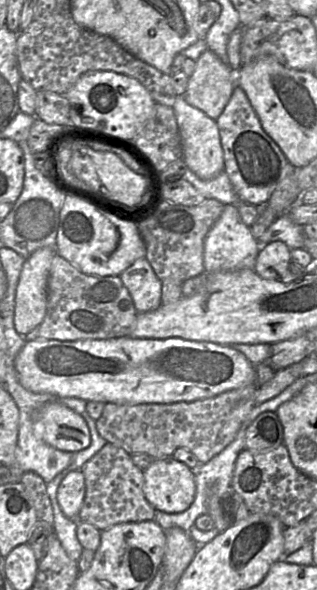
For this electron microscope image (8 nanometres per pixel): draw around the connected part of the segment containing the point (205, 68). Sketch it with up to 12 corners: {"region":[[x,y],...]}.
{"region":[[206,49],[183,97],[216,120],[236,71]]}

